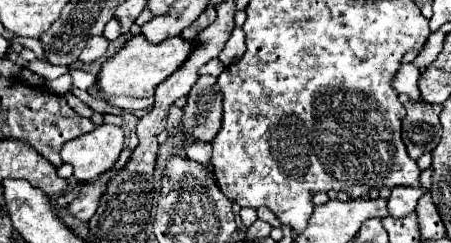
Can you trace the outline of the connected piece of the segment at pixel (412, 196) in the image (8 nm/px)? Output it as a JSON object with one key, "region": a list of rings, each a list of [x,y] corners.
{"region":[[[432,168],[424,170],[422,176],[420,176],[420,188],[410,188],[410,186],[398,186],[398,188],[392,188],[392,194],[388,198],[388,214],[392,218],[404,218],[406,214],[412,214],[420,196],[428,192],[430,188],[430,174],[432,174]]]}

